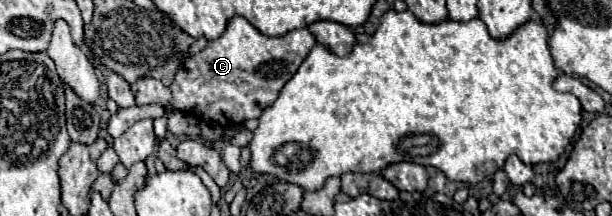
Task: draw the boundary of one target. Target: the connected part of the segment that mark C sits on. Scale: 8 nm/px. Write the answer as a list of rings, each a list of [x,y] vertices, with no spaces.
[[[234,16],[220,38],[212,40],[178,70],[170,86],[174,96],[170,106],[220,126],[238,126],[244,120],[258,118],[262,110],[278,98],[278,92],[296,74],[314,44],[316,38],[308,28],[298,28],[272,38],[258,32],[246,18]]]

